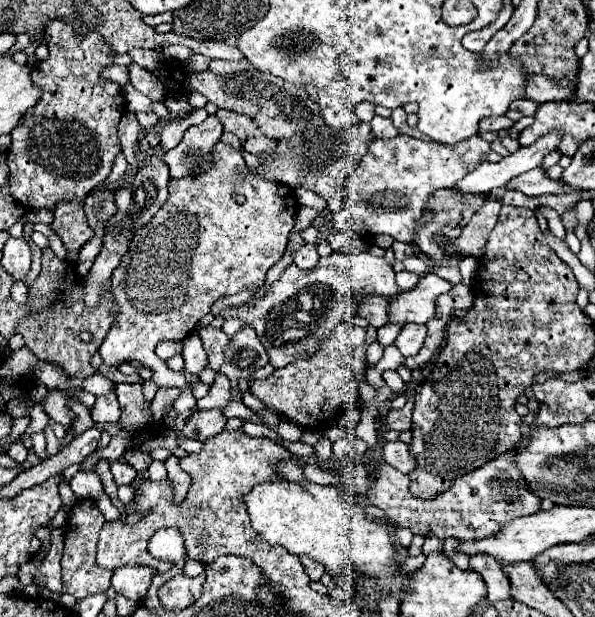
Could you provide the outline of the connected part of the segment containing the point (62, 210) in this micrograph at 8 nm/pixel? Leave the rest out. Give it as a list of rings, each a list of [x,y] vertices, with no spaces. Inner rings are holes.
[[[61,202],[55,208],[55,220],[51,228],[59,234],[69,252],[81,250],[81,246],[93,238],[93,230],[87,224],[81,202]]]

